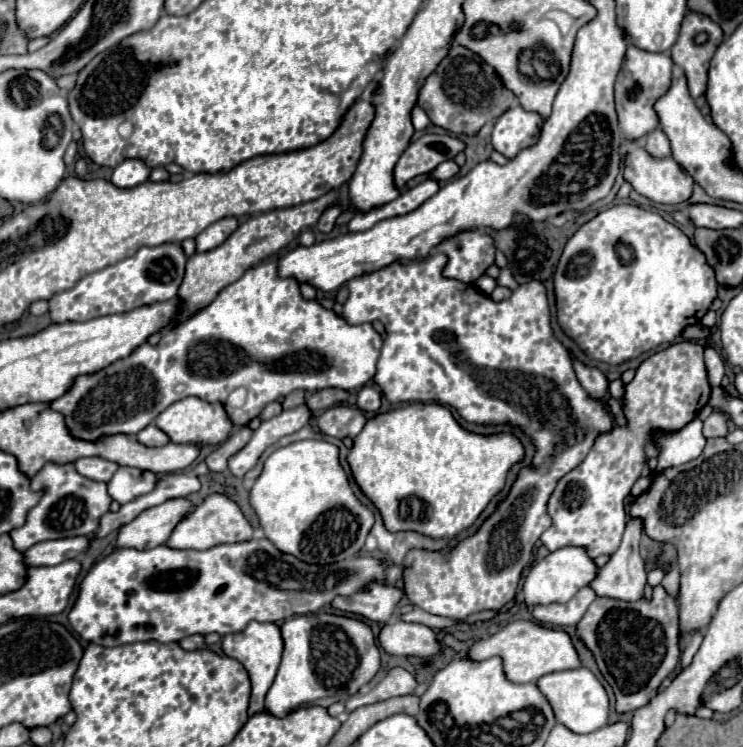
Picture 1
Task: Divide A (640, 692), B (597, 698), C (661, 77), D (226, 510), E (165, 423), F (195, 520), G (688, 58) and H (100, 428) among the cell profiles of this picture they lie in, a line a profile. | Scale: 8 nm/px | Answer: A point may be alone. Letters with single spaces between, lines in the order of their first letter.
A
B
C
D F
E
G
H

